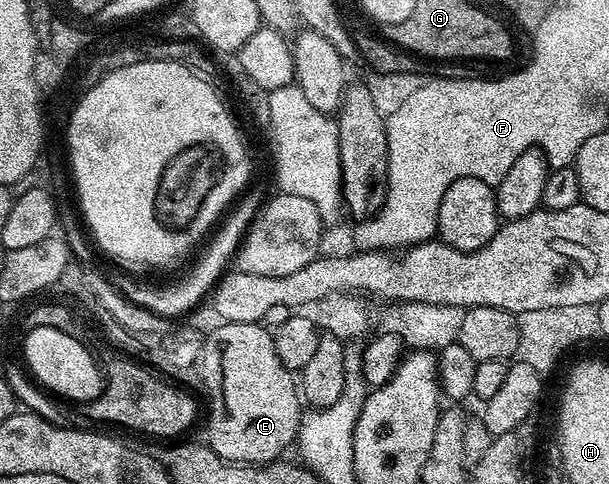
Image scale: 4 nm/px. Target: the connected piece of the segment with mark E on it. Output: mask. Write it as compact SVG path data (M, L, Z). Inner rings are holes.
M220 323L217 329L205 336L204 346L200 352L200 360L198 362L198 370L200 369L200 377L204 380L204 385L208 388L208 397L212 400L212 418L208 421L208 438L206 444L209 449L213 449L224 461L238 461L242 465L266 465L274 461L279 461L285 456L284 452L288 448L293 448L294 442L297 440L300 432L300 423L302 420L302 394L298 388L297 378L294 376L293 370L287 369L282 363L282 359L278 359L278 351L274 351L274 339L272 333L269 332L263 324L260 323Z

